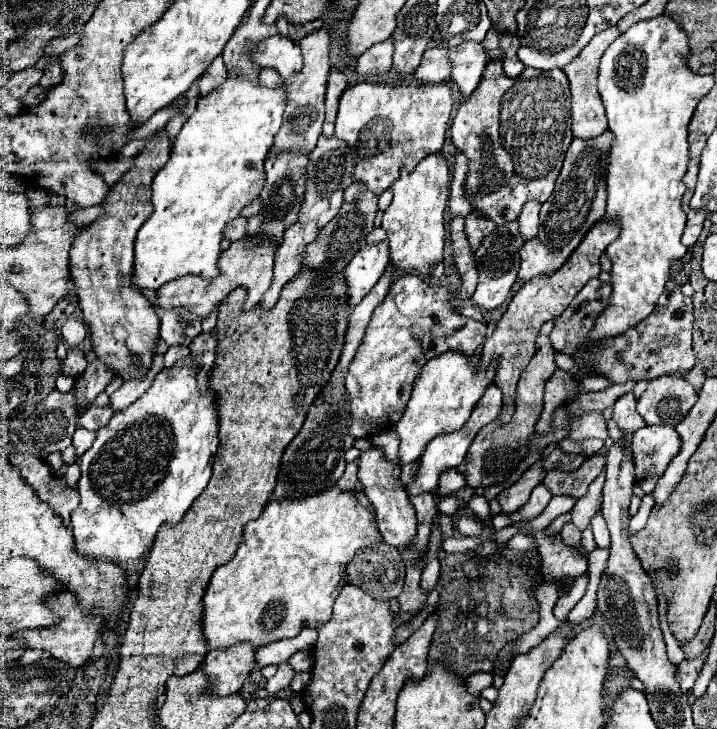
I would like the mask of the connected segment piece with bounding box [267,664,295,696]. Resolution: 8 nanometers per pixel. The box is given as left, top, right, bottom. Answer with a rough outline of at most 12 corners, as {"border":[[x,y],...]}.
{"border":[[279,664],[277,674],[267,680],[267,690],[277,690],[289,686],[293,672],[287,664]]}

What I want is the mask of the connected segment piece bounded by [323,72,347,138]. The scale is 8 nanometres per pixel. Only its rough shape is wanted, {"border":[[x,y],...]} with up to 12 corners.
{"border":[[331,72],[325,96],[325,138],[333,136],[339,98],[347,88],[343,72]]}

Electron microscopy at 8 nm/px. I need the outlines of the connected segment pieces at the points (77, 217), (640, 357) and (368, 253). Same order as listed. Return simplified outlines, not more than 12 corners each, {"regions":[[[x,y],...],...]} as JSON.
{"regions":[[[101,204],[69,214],[75,228],[87,226],[101,214]],[[673,278],[633,330],[593,348],[615,384],[695,364],[693,302]],[[387,242],[363,246],[345,268],[357,306],[389,264]]]}

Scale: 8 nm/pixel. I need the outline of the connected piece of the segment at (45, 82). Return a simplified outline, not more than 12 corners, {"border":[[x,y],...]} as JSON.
{"border":[[49,58],[39,86],[49,90],[63,80],[59,60]]}

